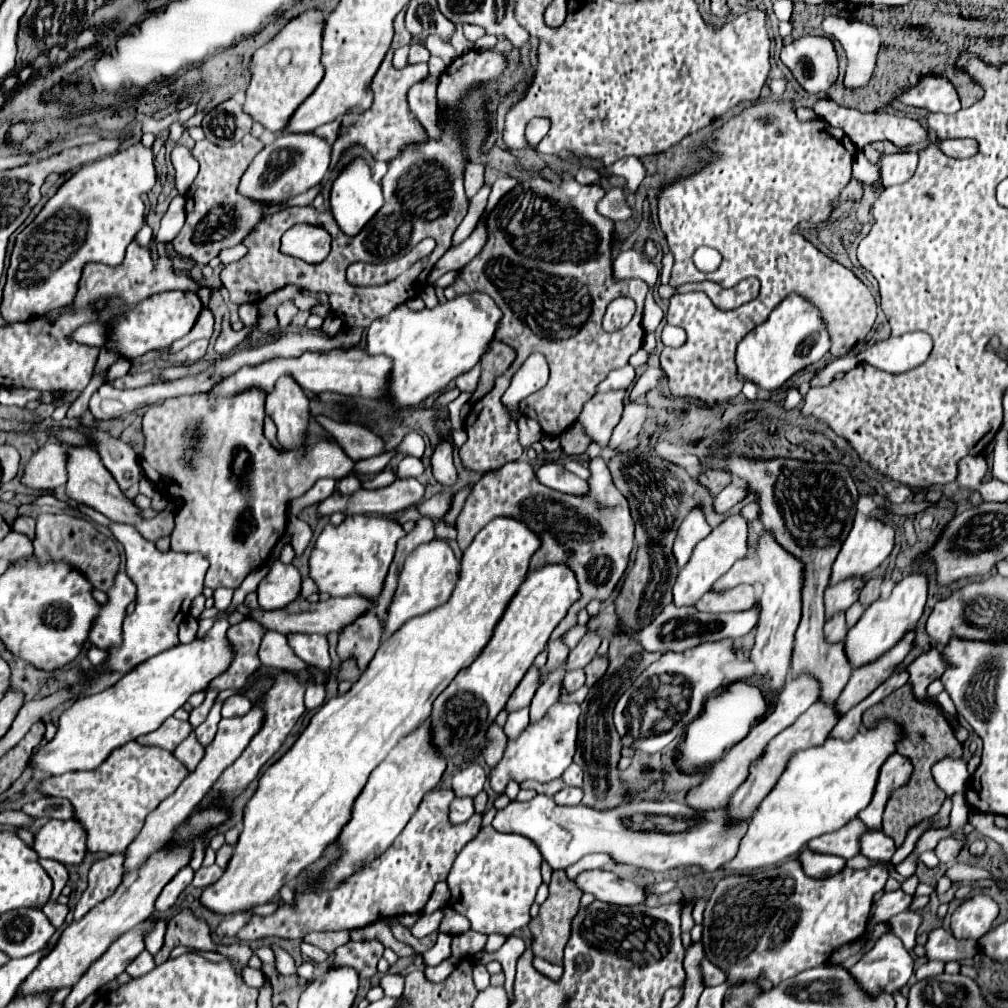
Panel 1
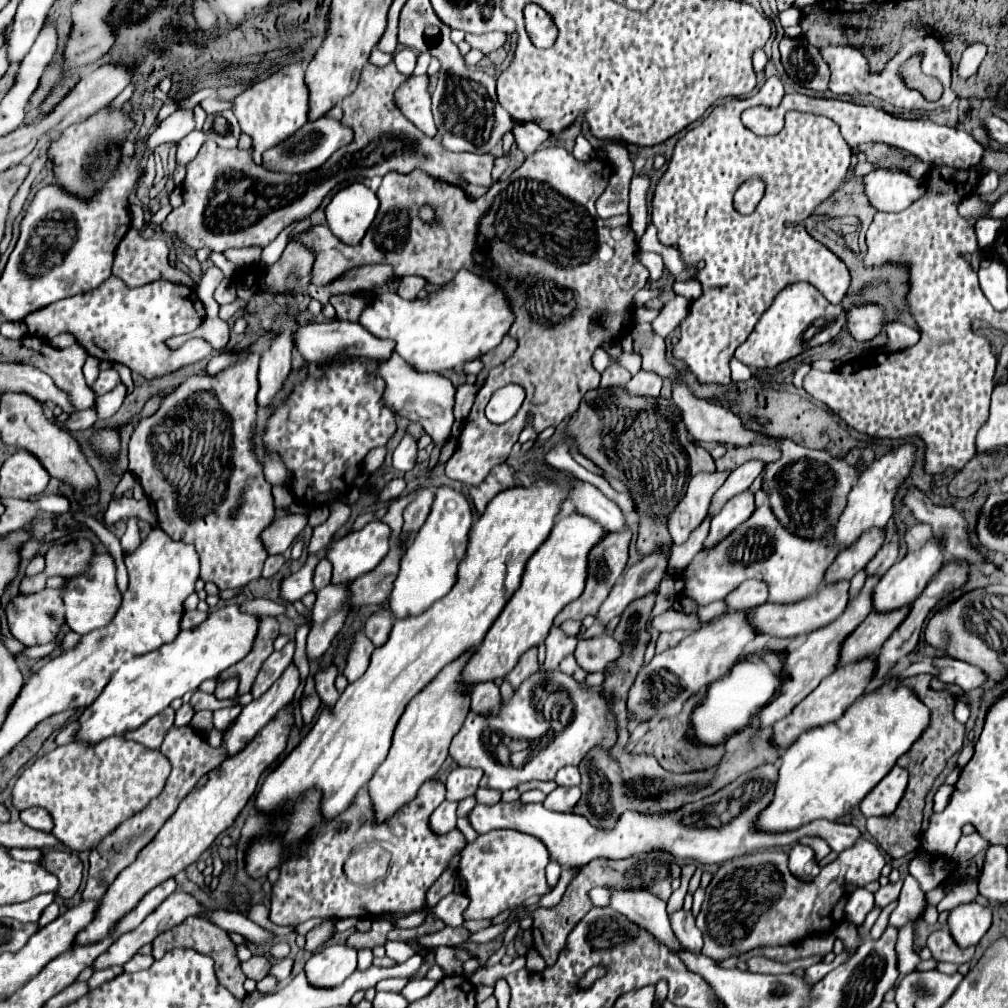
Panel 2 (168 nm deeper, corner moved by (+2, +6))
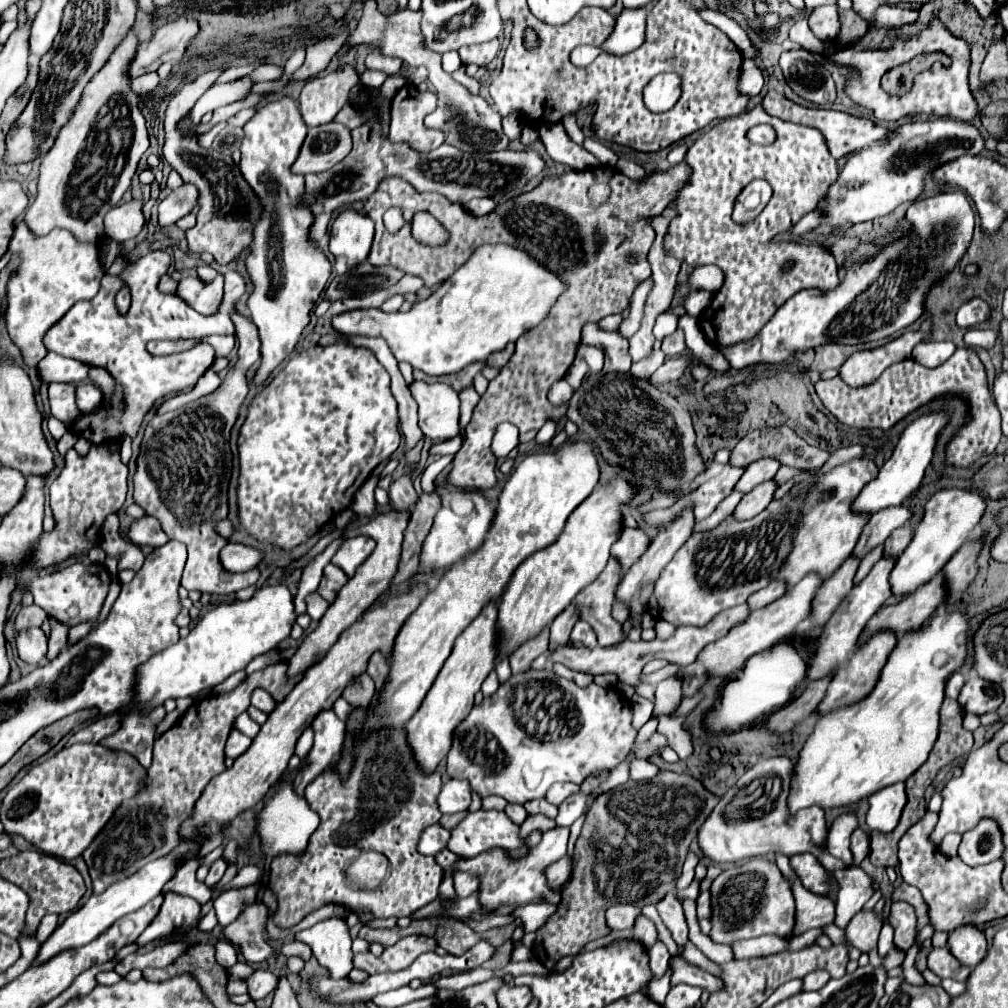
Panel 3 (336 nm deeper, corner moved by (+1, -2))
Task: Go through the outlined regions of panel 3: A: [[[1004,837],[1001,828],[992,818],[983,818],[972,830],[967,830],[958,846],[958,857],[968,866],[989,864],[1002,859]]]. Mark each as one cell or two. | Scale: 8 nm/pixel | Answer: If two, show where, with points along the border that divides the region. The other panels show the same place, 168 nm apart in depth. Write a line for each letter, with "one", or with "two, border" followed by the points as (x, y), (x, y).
A: one

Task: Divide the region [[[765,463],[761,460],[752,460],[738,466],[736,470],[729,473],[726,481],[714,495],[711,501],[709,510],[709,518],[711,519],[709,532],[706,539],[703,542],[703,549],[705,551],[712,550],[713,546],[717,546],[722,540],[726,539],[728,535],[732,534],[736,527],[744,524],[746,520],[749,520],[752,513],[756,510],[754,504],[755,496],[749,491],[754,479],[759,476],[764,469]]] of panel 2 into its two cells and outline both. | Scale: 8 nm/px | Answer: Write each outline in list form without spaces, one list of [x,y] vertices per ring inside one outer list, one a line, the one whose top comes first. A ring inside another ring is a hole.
[[[752,460],[730,472],[724,484],[720,486],[717,494],[712,498],[710,508],[708,508],[709,518],[720,513],[728,500],[734,498],[737,494],[749,490],[754,479],[759,476],[764,466],[765,463],[761,462],[761,460]]]
[[[749,490],[728,500],[722,511],[710,518],[709,532],[703,542],[703,549],[705,551],[712,550],[713,546],[717,546],[728,535],[732,534],[736,527],[749,520],[756,510],[754,500],[755,496]]]

